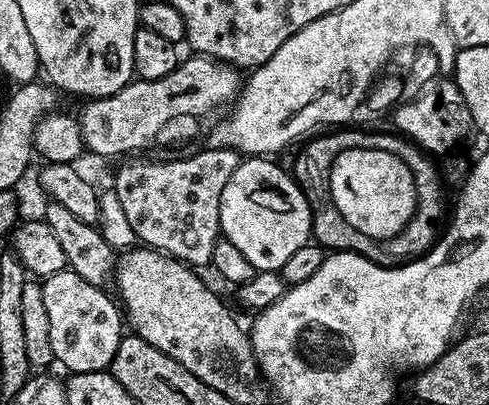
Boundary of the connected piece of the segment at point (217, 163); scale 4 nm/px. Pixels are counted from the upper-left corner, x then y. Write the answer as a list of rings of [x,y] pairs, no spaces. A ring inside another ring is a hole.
[[[208,147],[204,151],[196,151],[193,155],[188,155],[185,159],[140,159],[144,157],[132,157],[124,163],[116,171],[116,191],[119,202],[123,206],[123,212],[126,213],[127,220],[130,221],[130,226],[134,229],[137,240],[145,248],[155,248],[157,251],[163,252],[173,259],[180,260],[183,264],[197,265],[196,263],[211,264],[212,254],[214,253],[214,245],[217,239],[221,238],[220,234],[220,202],[222,201],[222,189],[226,189],[226,181],[230,181],[230,173],[234,173],[234,169],[238,169],[238,165],[242,161],[242,156],[239,151],[231,151],[230,149],[222,149],[221,147]]]

